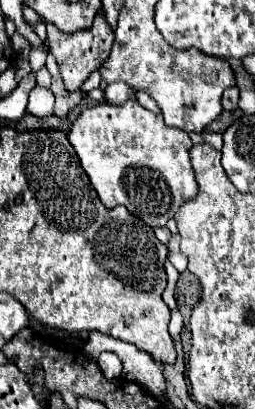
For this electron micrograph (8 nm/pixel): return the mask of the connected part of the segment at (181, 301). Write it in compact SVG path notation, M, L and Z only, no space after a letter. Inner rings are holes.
M189 271L181 273L179 283L175 287L175 299L177 299L177 307L179 307L181 315L185 317L185 321L189 319L191 309L199 301L199 297L195 295L195 289L199 289L199 281L195 279L195 275L191 275Z

